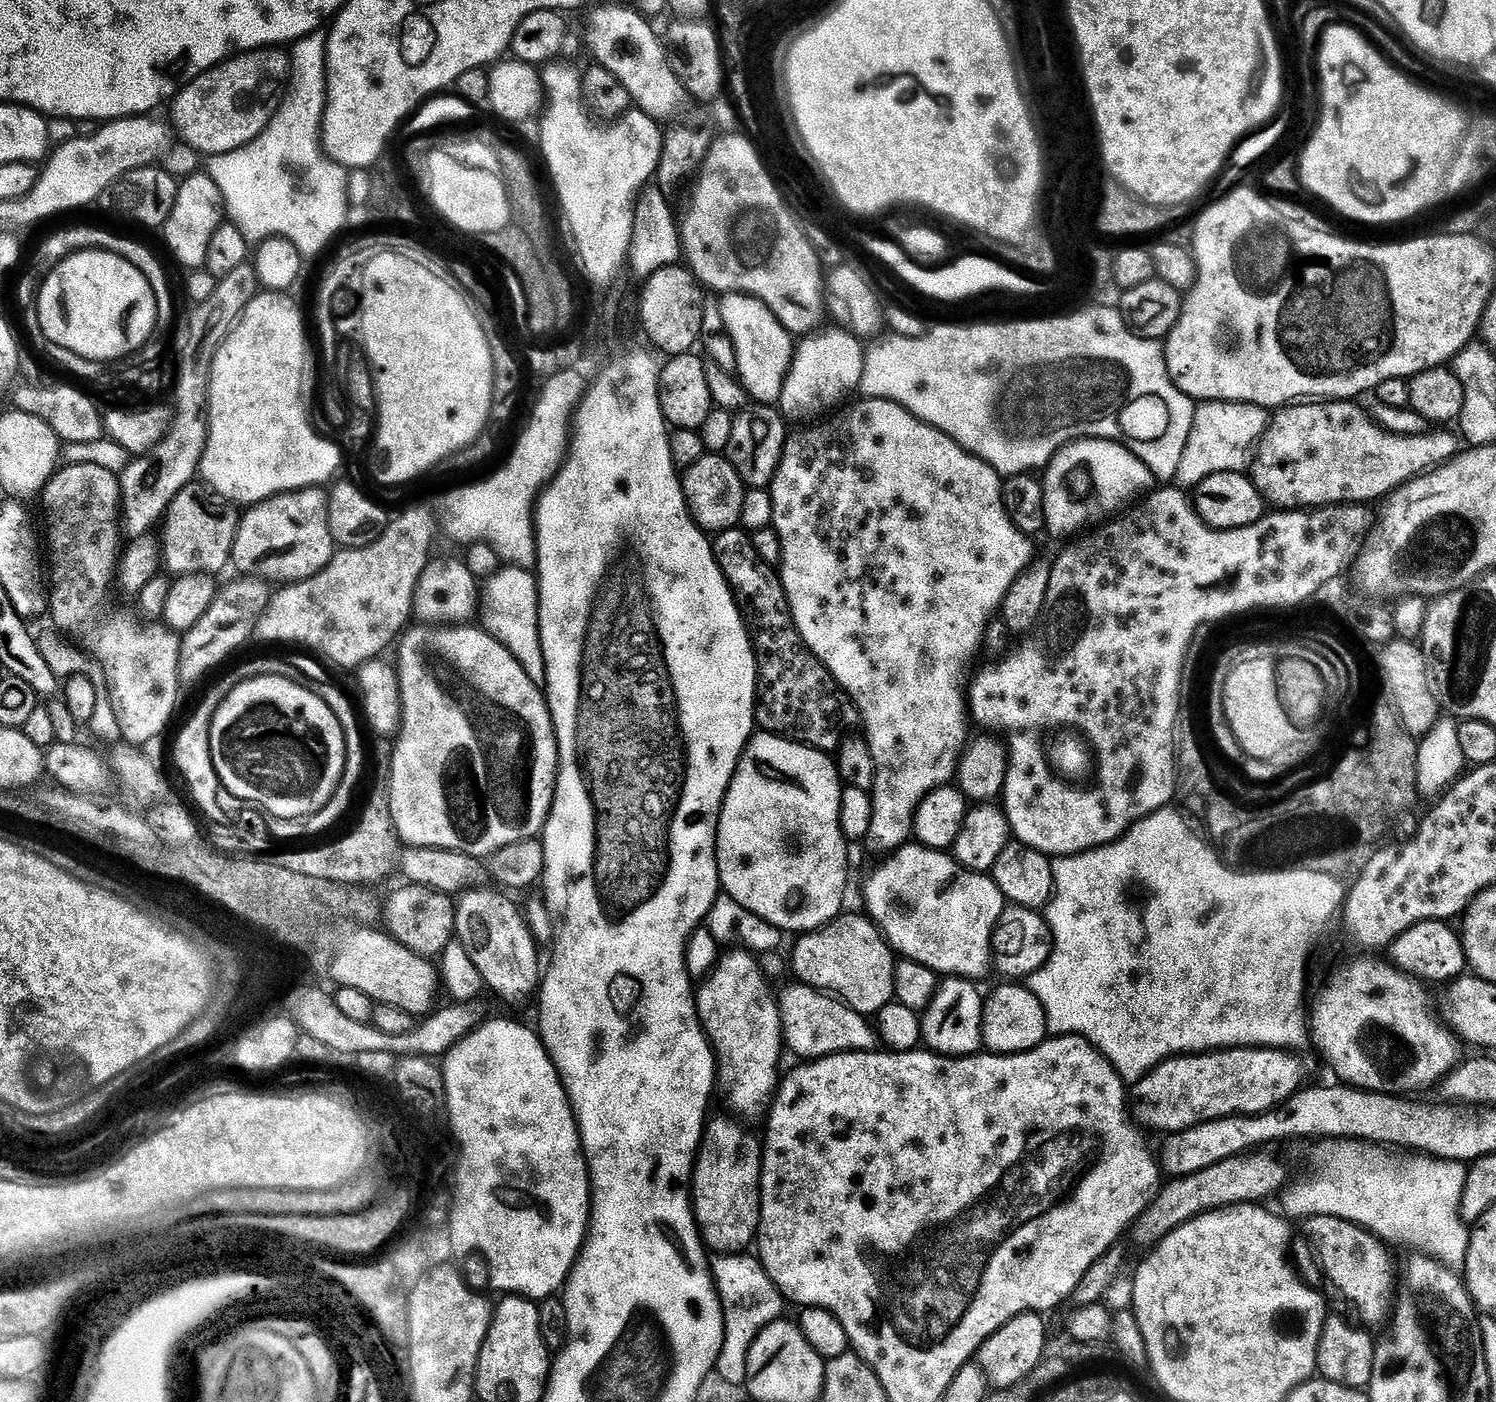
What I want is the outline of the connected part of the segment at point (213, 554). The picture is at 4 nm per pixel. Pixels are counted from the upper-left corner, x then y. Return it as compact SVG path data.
M203 482L188 483L173 498L163 517L162 560L169 573L177 577L195 572L217 574L229 567L241 513L232 501L219 496Z

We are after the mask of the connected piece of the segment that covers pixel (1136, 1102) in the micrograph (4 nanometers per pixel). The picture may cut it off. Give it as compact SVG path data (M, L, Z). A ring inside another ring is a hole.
M1225 1048L1163 1060L1133 1085L1133 1119L1145 1129L1171 1134L1226 1116L1258 1116L1273 1111L1302 1088L1300 1064L1290 1055L1273 1048Z

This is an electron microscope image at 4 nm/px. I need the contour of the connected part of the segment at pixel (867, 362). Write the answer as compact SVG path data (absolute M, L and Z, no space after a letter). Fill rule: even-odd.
M1115 307L1104 308L1099 312L1089 312L1088 315L1078 316L1073 320L1058 320L1049 324L1021 324L1020 327L965 329L950 327L947 329L946 325L941 323L928 330L924 337L908 338L893 335L891 339L881 339L879 341L881 344L877 348L869 347L865 351L859 391L873 400L893 400L896 404L900 404L907 412L913 412L919 420L945 432L951 440L961 444L966 451L973 452L979 460L984 460L993 470L999 472L1001 477L1035 473L1045 467L1057 449L1071 444L1073 440L1085 438L1114 440L1123 448L1129 448L1151 470L1157 481L1168 482L1176 475L1176 468L1182 456L1186 438L1190 434L1190 426L1170 428L1170 420L1166 416L1164 376L1168 373L1168 367L1164 361L1164 344L1158 340L1147 340L1136 335L1124 323L1124 317Z

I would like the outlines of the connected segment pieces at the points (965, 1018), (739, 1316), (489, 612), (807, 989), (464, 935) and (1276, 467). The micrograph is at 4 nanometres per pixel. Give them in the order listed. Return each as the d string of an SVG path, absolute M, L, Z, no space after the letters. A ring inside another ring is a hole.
M948 978L922 1014L922 1040L931 1051L953 1058L974 1056L981 1051L984 1000L975 983L963 978Z
M750 1254L720 1256L712 1264L713 1280L723 1306L724 1334L742 1336L742 1346L751 1346L766 1325L781 1319L786 1307L784 1297L765 1274L759 1259L748 1255Z
M501 567L499 572L487 577L482 588L478 612L484 621L482 627L514 656L526 670L530 682L543 685L546 681L546 666L540 641L540 589L535 575L527 568Z
M791 982L778 994L782 1040L801 1061L821 1060L839 1052L870 1052L877 1047L878 1033L869 1017L856 1012L843 1000L808 984Z
M471 890L464 892L456 904L455 937L463 944L467 950L474 966L481 974L483 983L497 992L497 994L512 1006L524 1005L532 996L537 993L541 983L538 978L538 960L540 953L536 947L534 938L524 922L517 906L508 898L502 896L503 893L480 892L481 890Z
M1329 399L1327 402L1293 402L1283 408L1275 409L1271 413L1267 427L1261 433L1260 439L1254 448L1254 455L1250 460L1252 484L1269 505L1276 504L1272 506L1280 510L1319 510L1329 506L1357 506L1356 504L1362 503L1363 500L1376 500L1379 496L1381 498L1387 497L1404 483L1435 467L1439 467L1461 451L1462 440L1455 431L1452 433L1431 430L1423 436L1397 436L1395 433L1388 432L1387 429L1381 427L1368 412L1364 413L1356 404L1359 403L1333 399Z

